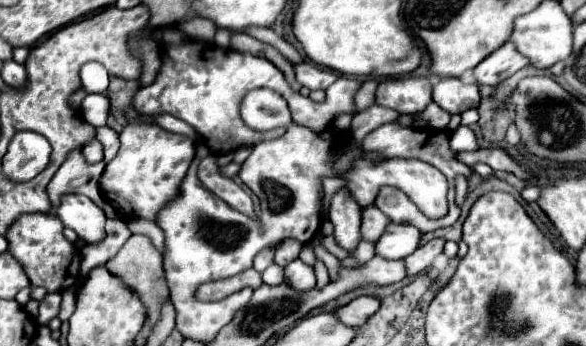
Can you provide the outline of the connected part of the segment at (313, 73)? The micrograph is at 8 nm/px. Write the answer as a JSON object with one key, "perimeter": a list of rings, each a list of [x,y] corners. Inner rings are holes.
{"perimeter":[[[303,61],[303,63],[293,65],[293,67],[295,67],[297,81],[303,87],[309,87],[309,89],[327,89],[335,81],[335,73],[333,71],[309,65],[309,61]]]}

